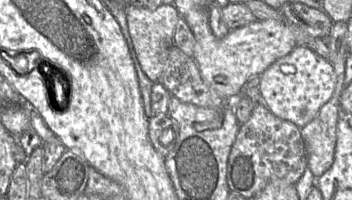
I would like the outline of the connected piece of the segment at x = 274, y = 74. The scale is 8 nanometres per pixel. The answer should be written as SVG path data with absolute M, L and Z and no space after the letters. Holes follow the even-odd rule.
M296 46L288 55L278 59L270 65L259 76L259 79L258 90L261 97L261 103L263 103L274 116L291 122L299 128L304 127L315 119L323 105L331 99L336 86L336 75L331 63L309 48L302 46ZM284 64L293 65L296 69L295 73L284 74L282 72Z

